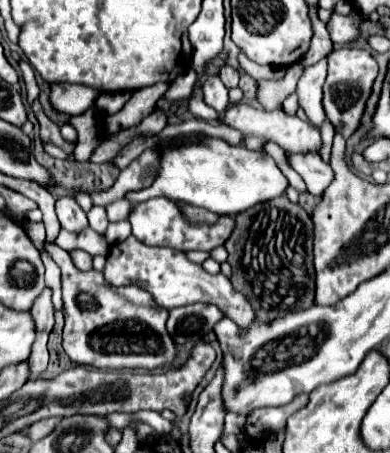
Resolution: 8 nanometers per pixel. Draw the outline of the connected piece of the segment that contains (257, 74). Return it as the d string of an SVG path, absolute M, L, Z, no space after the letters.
M243 52L239 54L239 62L241 62L241 68L257 82L259 80L281 80L287 72L287 68L279 68L279 66L259 66L259 64L251 62Z

